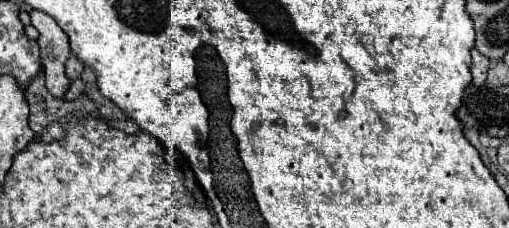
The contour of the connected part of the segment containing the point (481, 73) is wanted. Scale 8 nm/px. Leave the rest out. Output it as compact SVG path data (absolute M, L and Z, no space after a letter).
M475 48L471 50L471 58L473 58L473 62L471 62L473 84L475 84L475 86L481 86L481 84L485 84L485 80L487 80L487 70L489 70L489 66L491 66L491 60L485 58L481 52L477 52Z

